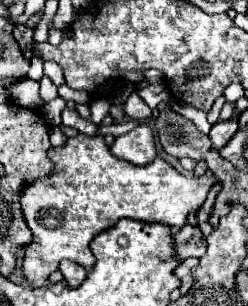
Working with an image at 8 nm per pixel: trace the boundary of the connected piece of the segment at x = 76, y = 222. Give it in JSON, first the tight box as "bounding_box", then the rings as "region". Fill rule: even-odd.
{"bounding_box":[20,136,214,288],"region":[[[102,136],[68,138],[64,146],[50,148],[48,158],[54,164],[54,172],[26,184],[20,194],[22,214],[32,232],[32,242],[24,248],[22,274],[32,288],[48,284],[48,276],[58,270],[64,258],[91,269],[96,259],[88,248],[90,240],[102,230],[112,228],[120,218],[162,222],[172,230],[180,230],[186,224],[188,212],[202,208],[214,182],[212,176],[182,176],[162,158],[148,166],[124,162],[112,156]]]}

